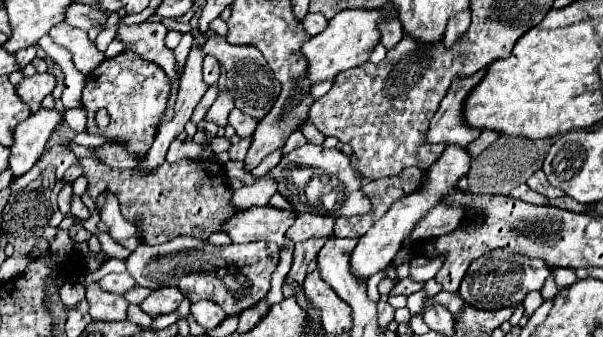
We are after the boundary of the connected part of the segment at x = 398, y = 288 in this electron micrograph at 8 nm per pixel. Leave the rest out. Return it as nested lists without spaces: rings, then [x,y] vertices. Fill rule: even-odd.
[[[405,278],[405,280],[401,280],[401,282],[395,284],[395,288],[389,292],[389,296],[397,296],[397,294],[409,296],[409,294],[413,294],[413,292],[417,292],[421,288],[423,288],[423,282],[413,282],[411,278]]]

